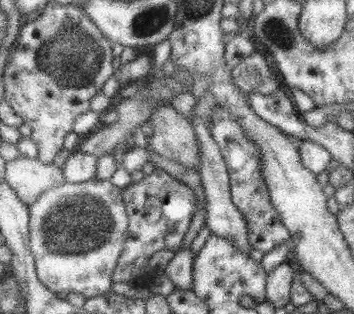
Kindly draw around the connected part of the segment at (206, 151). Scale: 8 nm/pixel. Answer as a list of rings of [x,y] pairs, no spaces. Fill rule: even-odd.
[[[197,114],[194,115],[194,120],[190,120],[194,125],[195,132],[199,136],[199,146],[202,149],[202,159],[200,164],[200,179],[204,186],[204,194],[206,195],[206,202],[208,207],[208,224],[210,232],[218,234],[219,236],[230,239],[234,245],[245,252],[247,255],[253,252],[253,245],[249,241],[249,225],[243,212],[234,203],[232,199],[232,185],[230,182],[230,173],[228,165],[226,164],[223,151],[215,137],[211,134],[211,127],[205,120],[201,120]]]

